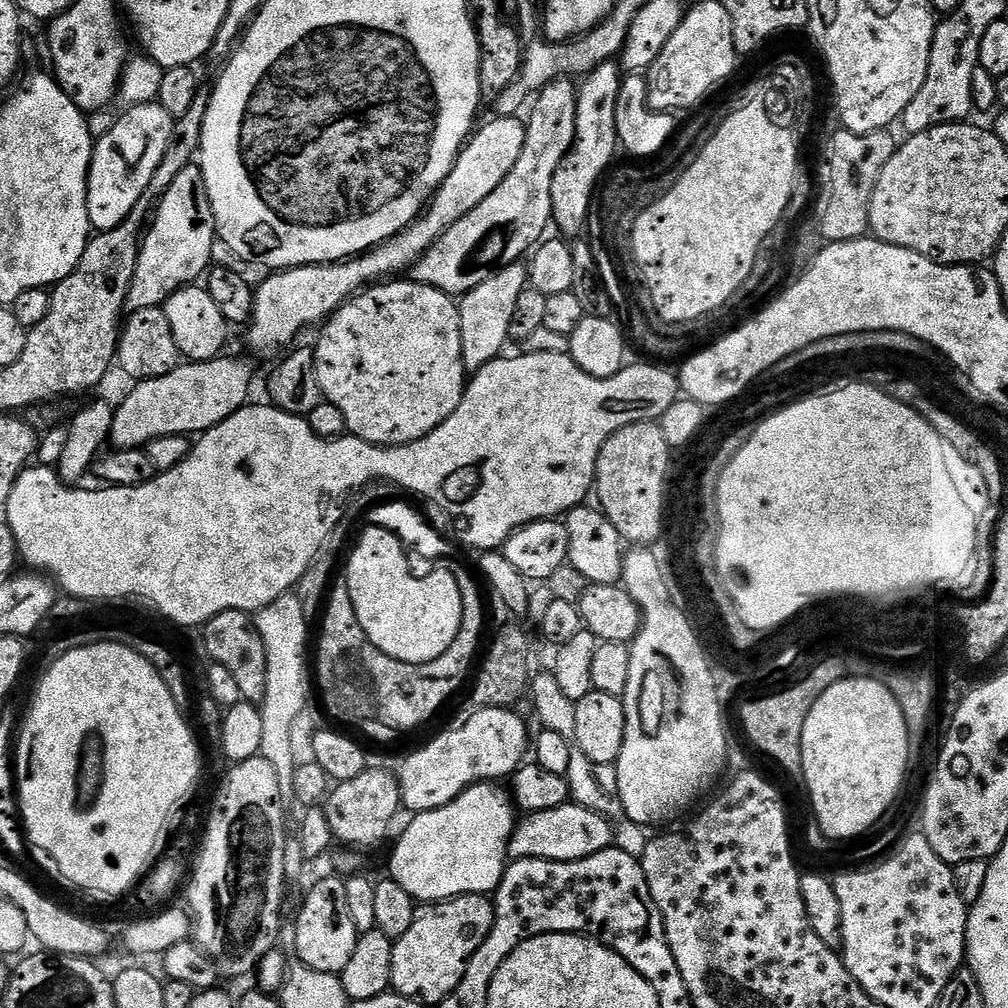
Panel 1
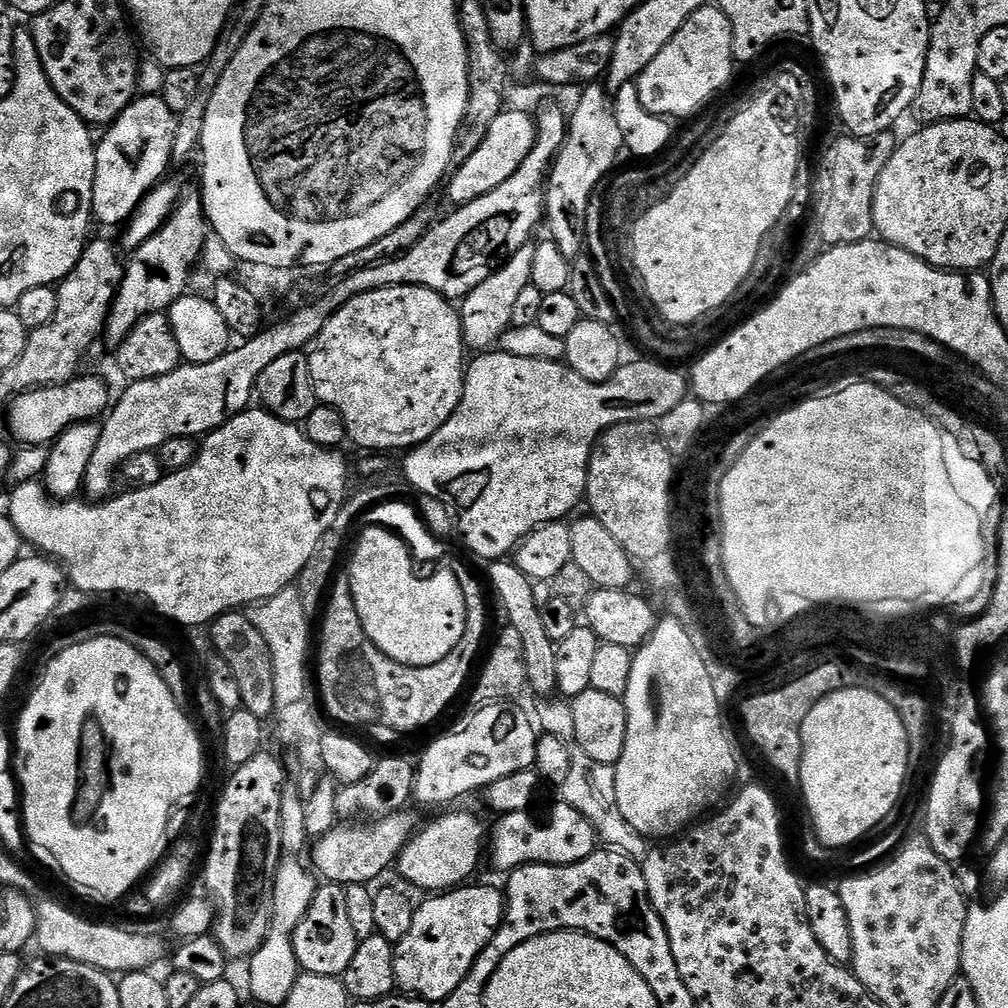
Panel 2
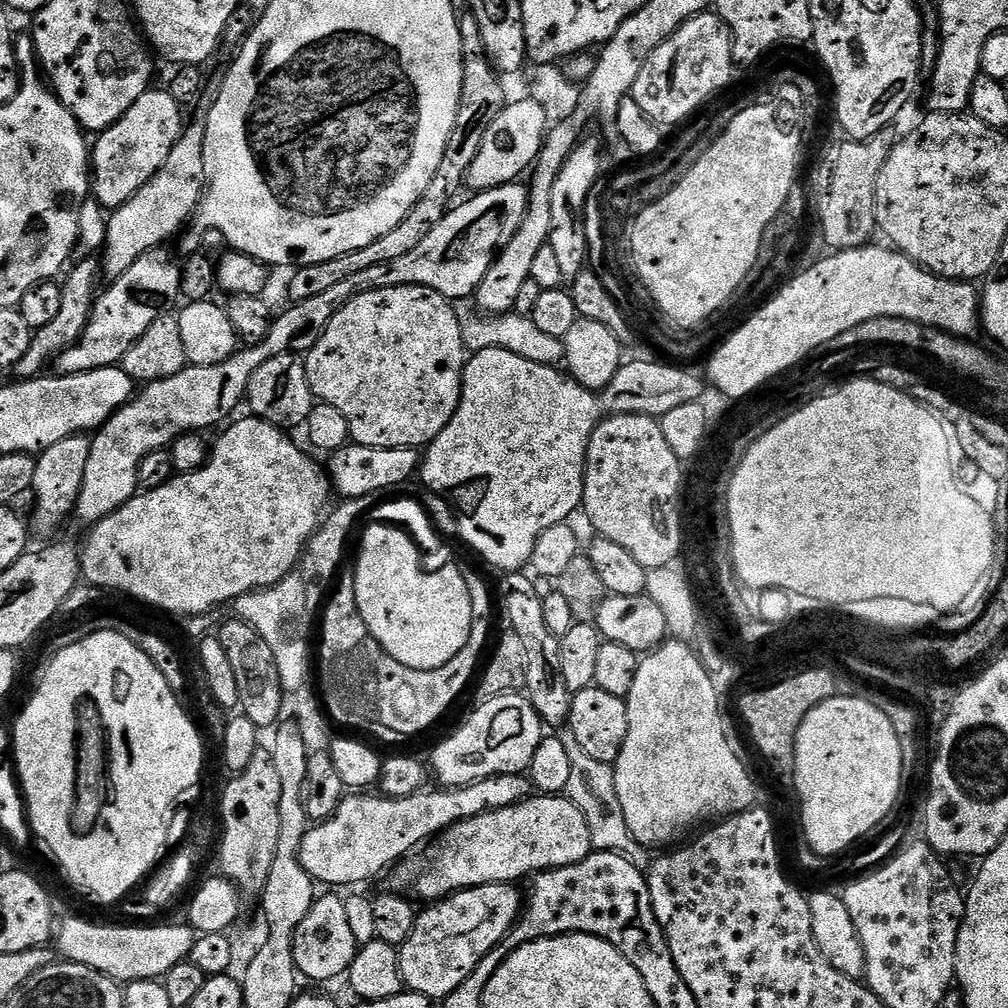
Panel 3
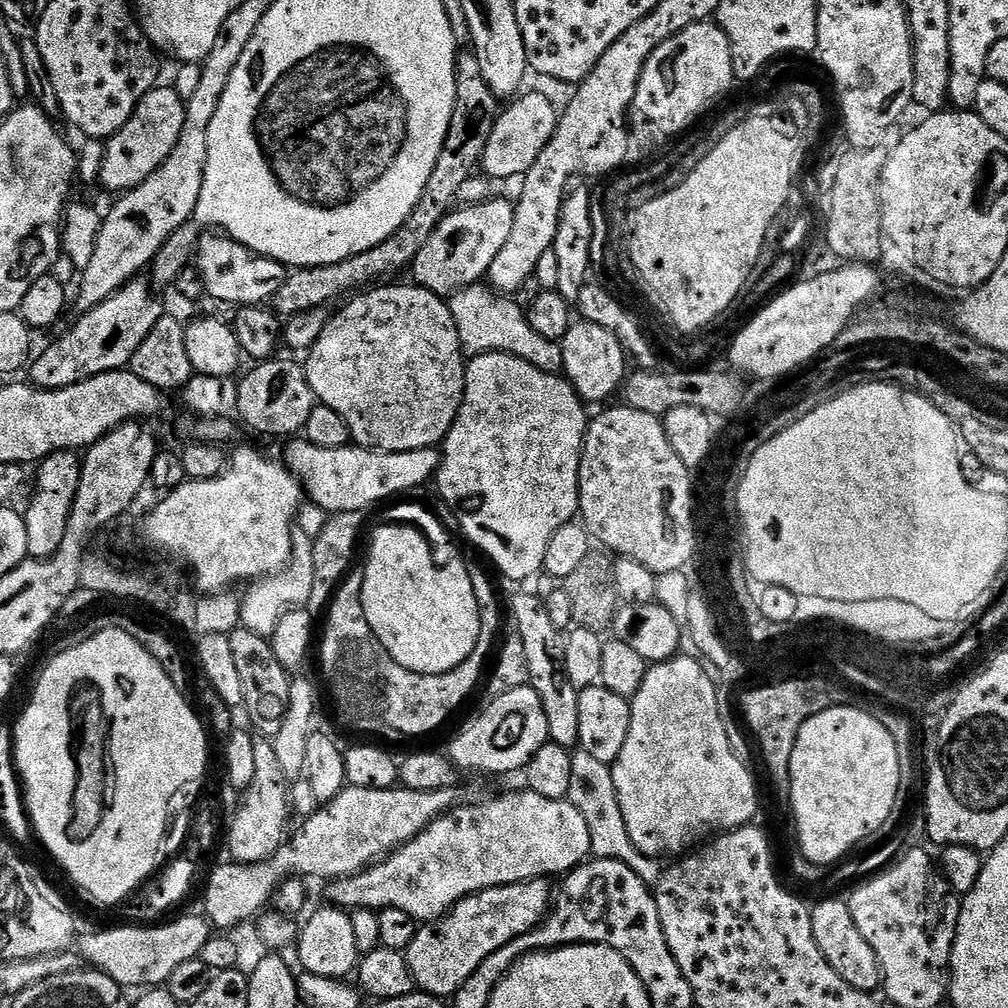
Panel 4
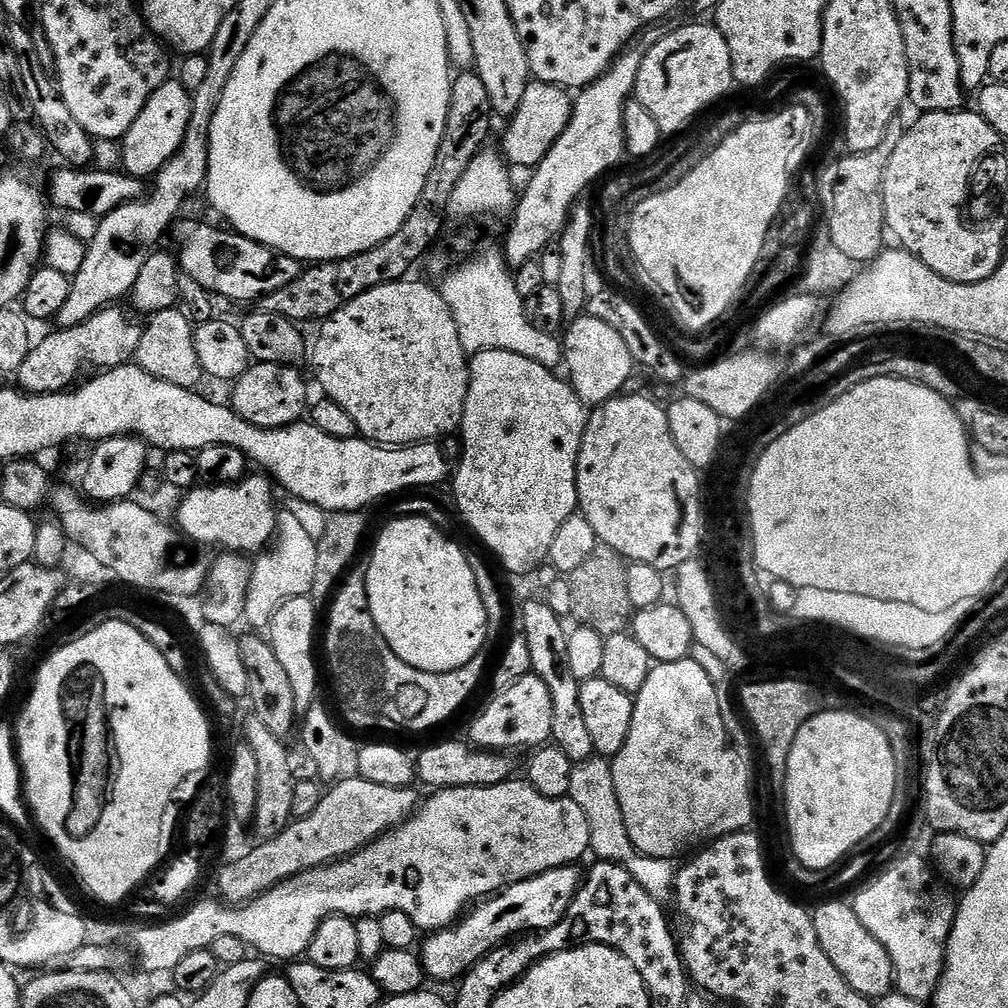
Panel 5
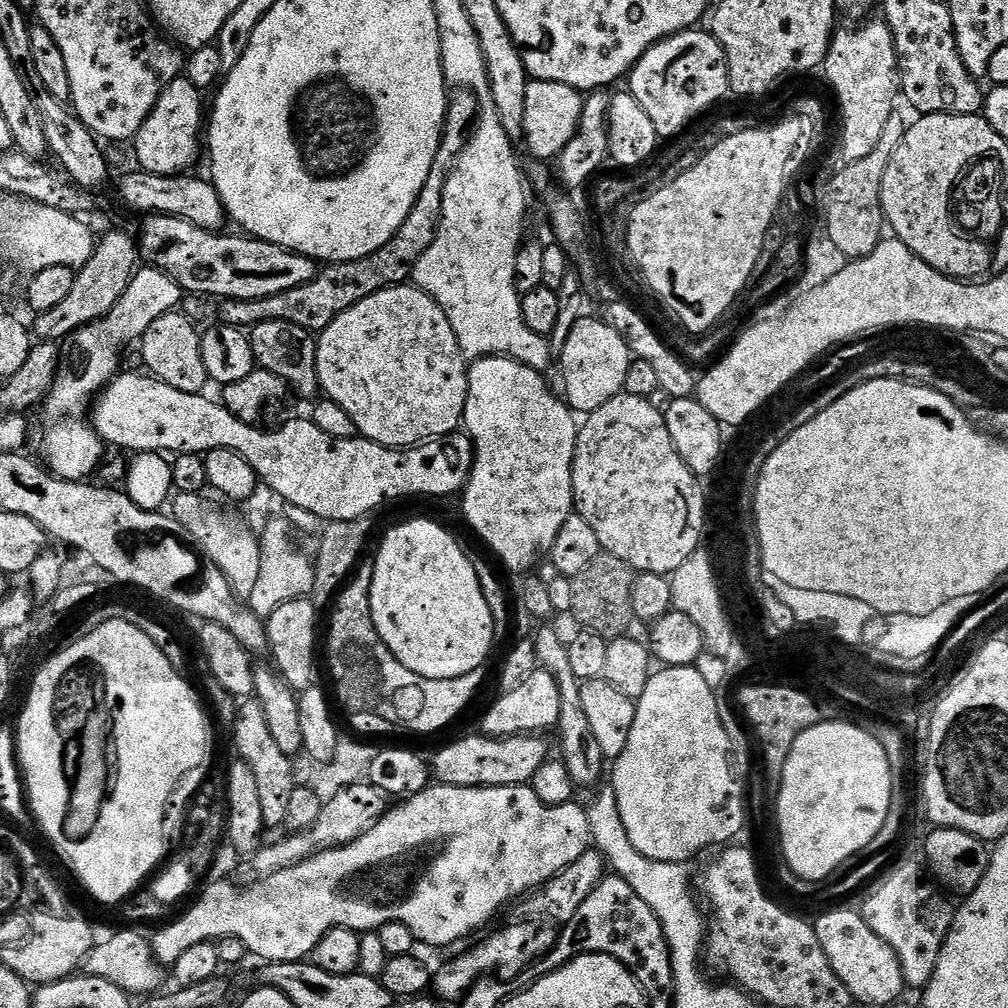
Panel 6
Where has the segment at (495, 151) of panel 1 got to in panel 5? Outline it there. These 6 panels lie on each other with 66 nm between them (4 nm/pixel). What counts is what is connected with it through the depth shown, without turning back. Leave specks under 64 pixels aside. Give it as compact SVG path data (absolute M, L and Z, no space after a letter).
M530 82L526 86L526 95L522 98L522 106L507 121L508 129L504 132L504 148L502 155L509 165L517 164L520 168L535 169L536 165L546 158L550 146L558 142L562 130L570 122L573 97L565 89L554 84Z

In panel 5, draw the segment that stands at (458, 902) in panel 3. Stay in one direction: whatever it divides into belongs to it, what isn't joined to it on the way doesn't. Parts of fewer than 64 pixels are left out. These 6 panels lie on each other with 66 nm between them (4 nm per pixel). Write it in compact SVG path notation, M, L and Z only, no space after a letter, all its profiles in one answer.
M576 864L558 866L554 870L546 870L534 878L526 878L522 882L503 888L495 896L489 896L477 903L475 907L464 913L450 928L431 933L428 940L419 949L418 955L424 967L424 975L429 981L453 980L459 981L464 973L469 972L479 960L491 957L497 948L509 943L513 938L523 937L525 934L539 934L558 926L562 918L566 918L566 912L570 910L570 904L574 902L576 891L582 883L582 872L579 872Z

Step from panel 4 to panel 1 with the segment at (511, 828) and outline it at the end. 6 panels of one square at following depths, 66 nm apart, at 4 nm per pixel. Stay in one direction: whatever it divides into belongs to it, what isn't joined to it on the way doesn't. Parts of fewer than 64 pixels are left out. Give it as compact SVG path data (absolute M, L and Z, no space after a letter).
M571 802L554 810L529 812L517 823L508 843L508 855L512 860L522 858L542 858L554 862L570 862L590 858L602 850L613 847L612 823L594 810L583 808Z

